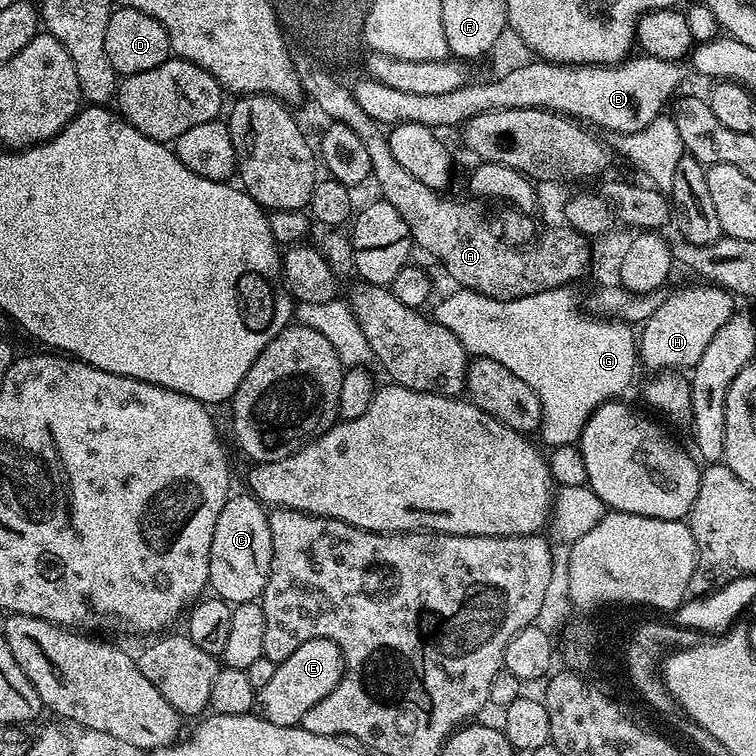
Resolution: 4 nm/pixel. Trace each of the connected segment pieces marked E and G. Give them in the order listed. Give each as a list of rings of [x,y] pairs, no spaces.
[[[314,638],[310,642],[302,642],[294,654],[279,661],[274,670],[274,678],[270,678],[267,686],[262,686],[256,694],[259,715],[266,722],[274,722],[274,726],[297,727],[308,710],[313,710],[344,677],[344,656],[334,642],[326,638]]]
[[[571,287],[551,288],[513,300],[495,300],[486,294],[471,292],[469,288],[452,291],[456,292],[450,293],[445,300],[435,301],[436,309],[430,312],[431,319],[446,326],[473,357],[485,356],[502,362],[510,374],[518,374],[518,378],[538,394],[538,402],[542,404],[538,436],[548,443],[549,449],[575,445],[590,414],[594,414],[598,406],[623,397],[638,369],[638,340],[633,329],[617,319],[590,318],[587,311],[579,312]]]

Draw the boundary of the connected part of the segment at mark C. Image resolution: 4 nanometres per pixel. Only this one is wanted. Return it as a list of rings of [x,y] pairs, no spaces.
[[[251,494],[229,495],[222,514],[218,514],[218,526],[214,526],[214,542],[210,542],[208,584],[211,591],[233,606],[259,601],[268,581],[271,561],[272,535],[265,505]]]

